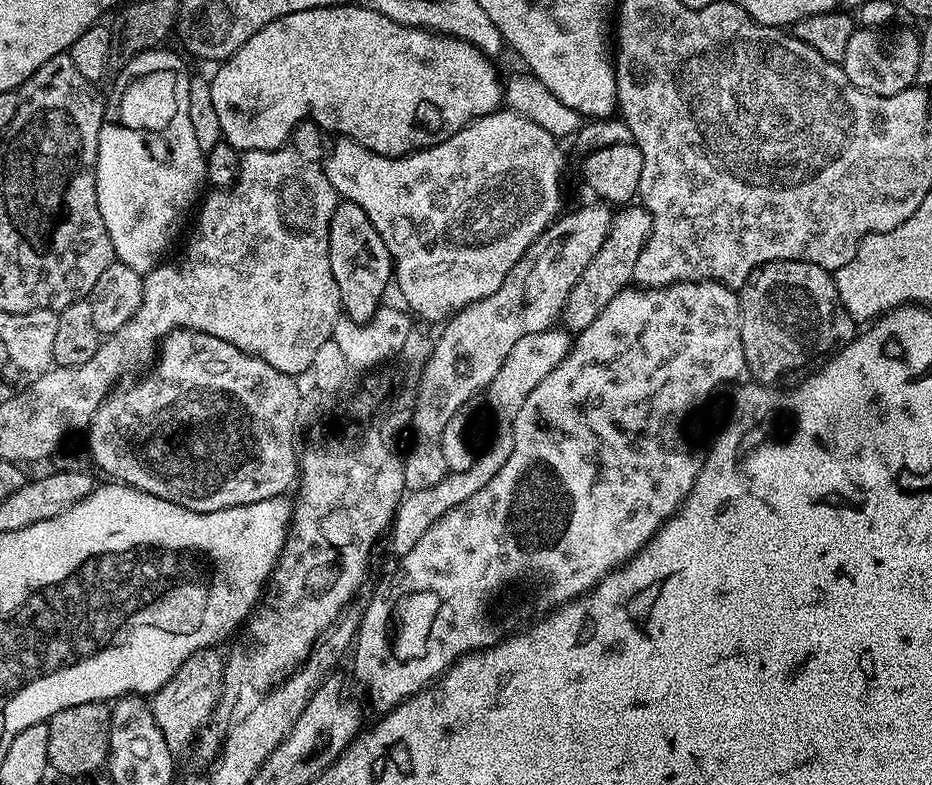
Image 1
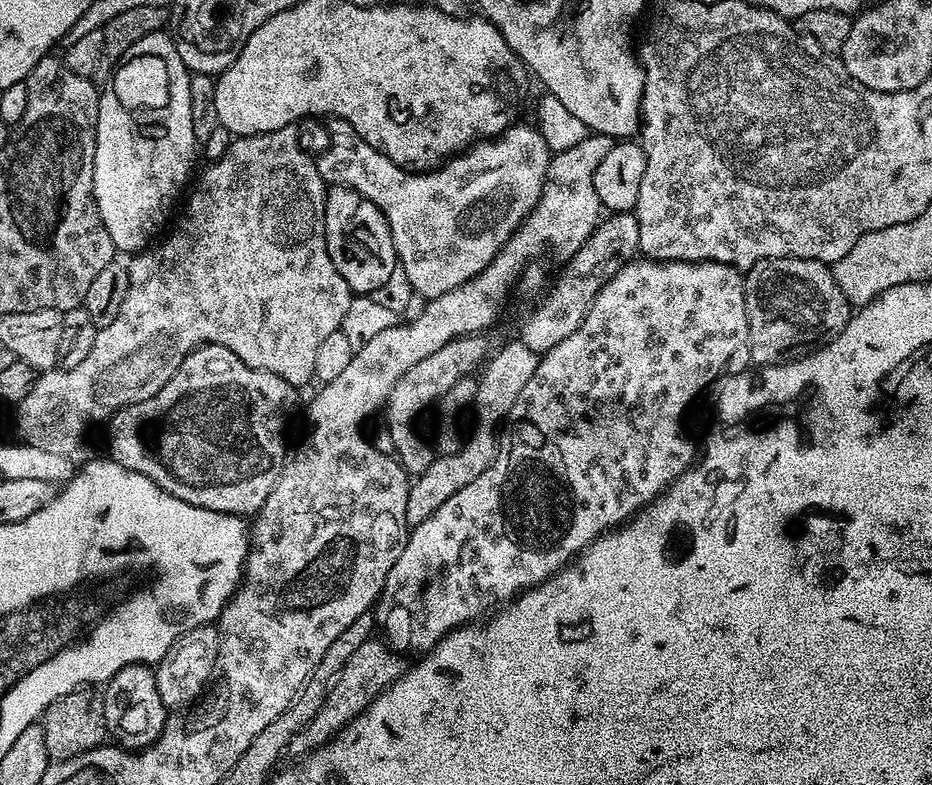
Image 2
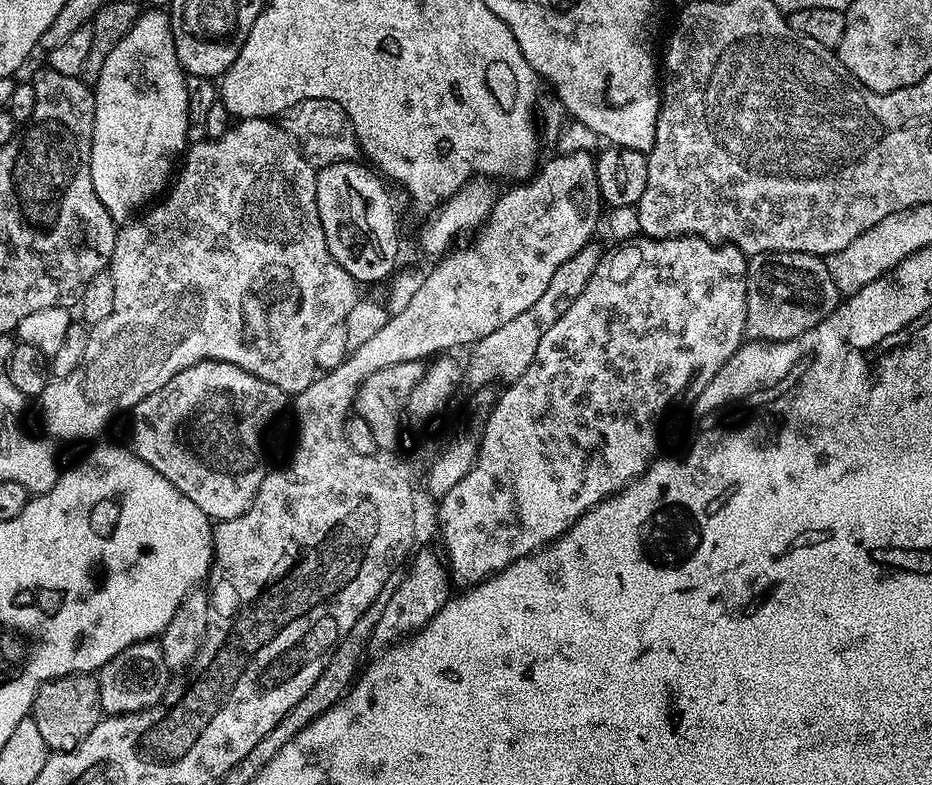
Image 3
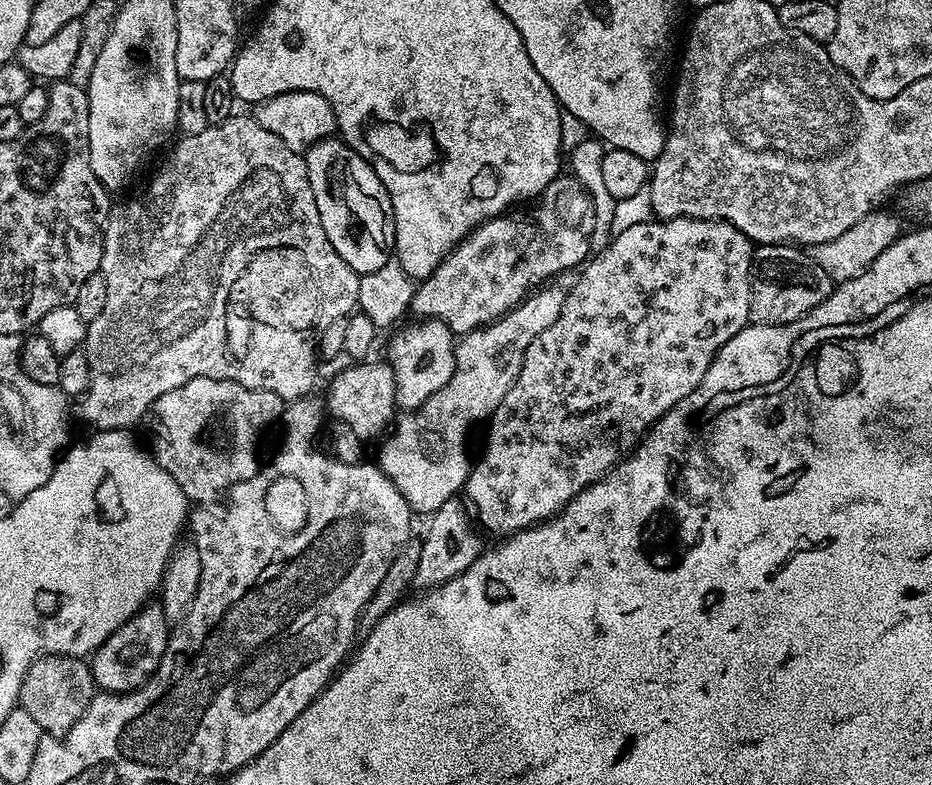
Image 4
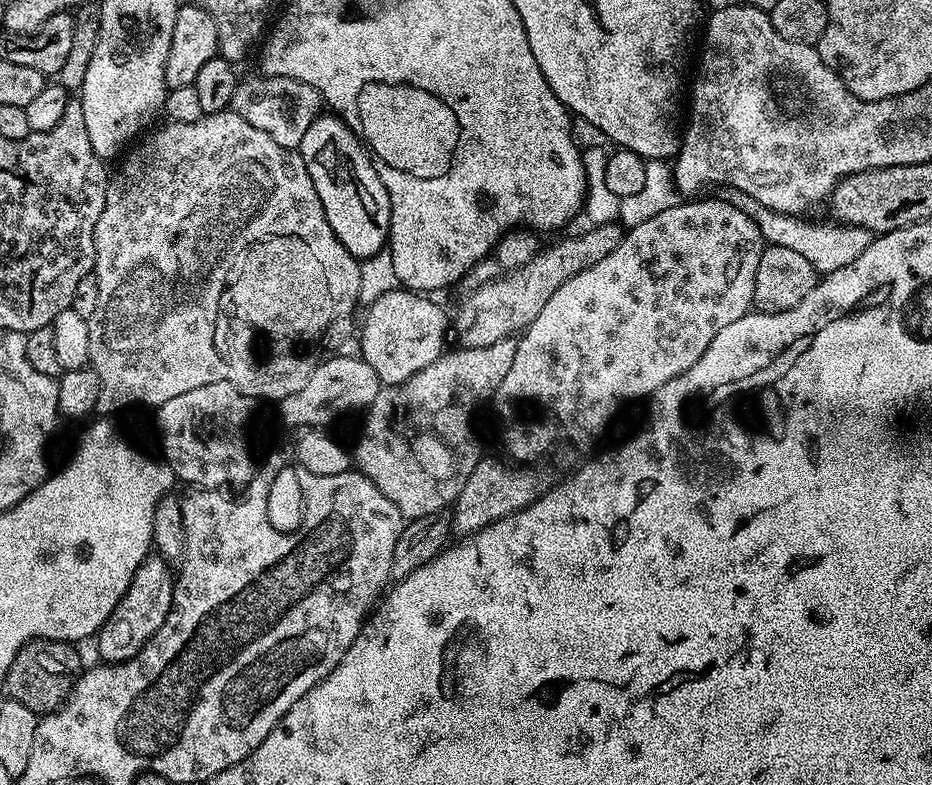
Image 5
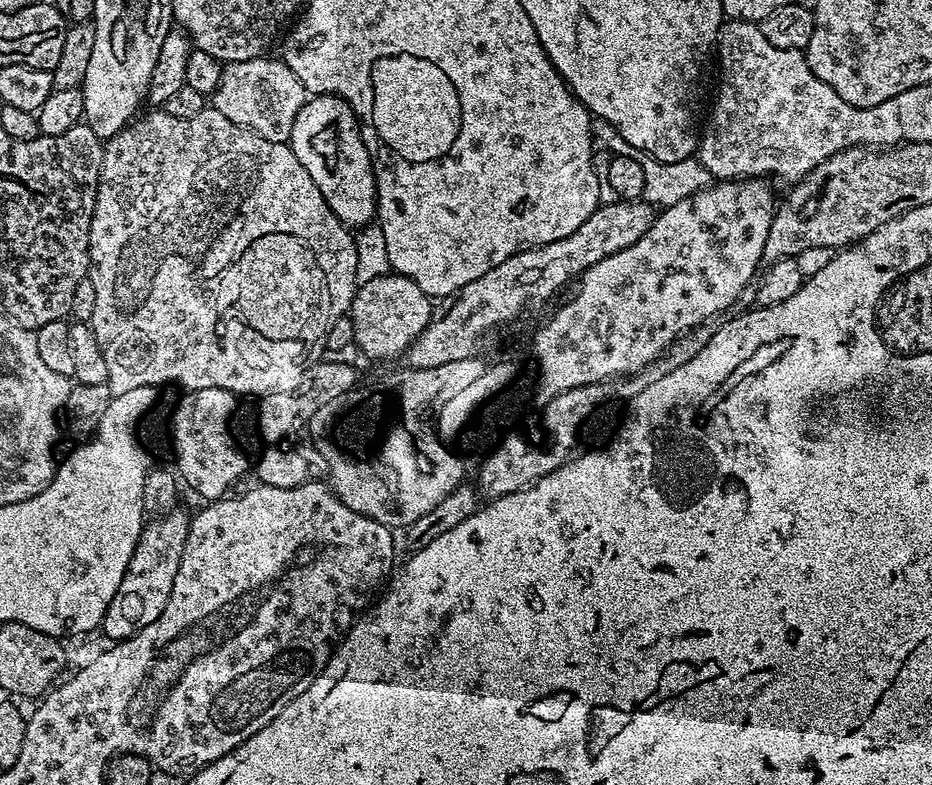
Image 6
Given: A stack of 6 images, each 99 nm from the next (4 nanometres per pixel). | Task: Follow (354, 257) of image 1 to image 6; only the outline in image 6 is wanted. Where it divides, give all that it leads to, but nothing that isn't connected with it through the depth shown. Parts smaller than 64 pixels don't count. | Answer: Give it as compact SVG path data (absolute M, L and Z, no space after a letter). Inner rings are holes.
M309 95L302 110L298 110L298 118L294 118L290 147L298 162L306 166L306 174L314 178L314 186L322 190L326 206L334 210L343 224L365 226L377 219L373 153L362 138L360 121L347 100L340 96Z

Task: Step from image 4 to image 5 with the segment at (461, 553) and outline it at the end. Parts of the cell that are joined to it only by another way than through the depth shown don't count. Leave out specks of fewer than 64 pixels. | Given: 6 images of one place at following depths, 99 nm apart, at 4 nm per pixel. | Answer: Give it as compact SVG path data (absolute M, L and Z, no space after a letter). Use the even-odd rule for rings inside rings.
M486 462L479 465L451 505L450 515L452 528L455 531L464 532L460 534L480 532L486 526L510 514L529 508L540 495L554 487L554 480L551 480L546 473L539 472L539 467L516 466L512 468L503 468L500 464L491 468Z

